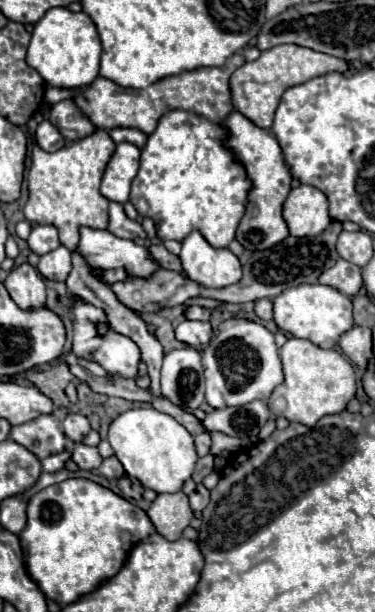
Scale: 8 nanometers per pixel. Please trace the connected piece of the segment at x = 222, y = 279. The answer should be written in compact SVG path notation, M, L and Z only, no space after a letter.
M192 232L182 240L180 262L186 276L206 288L224 288L242 278L238 258L228 248L212 248L200 232Z

